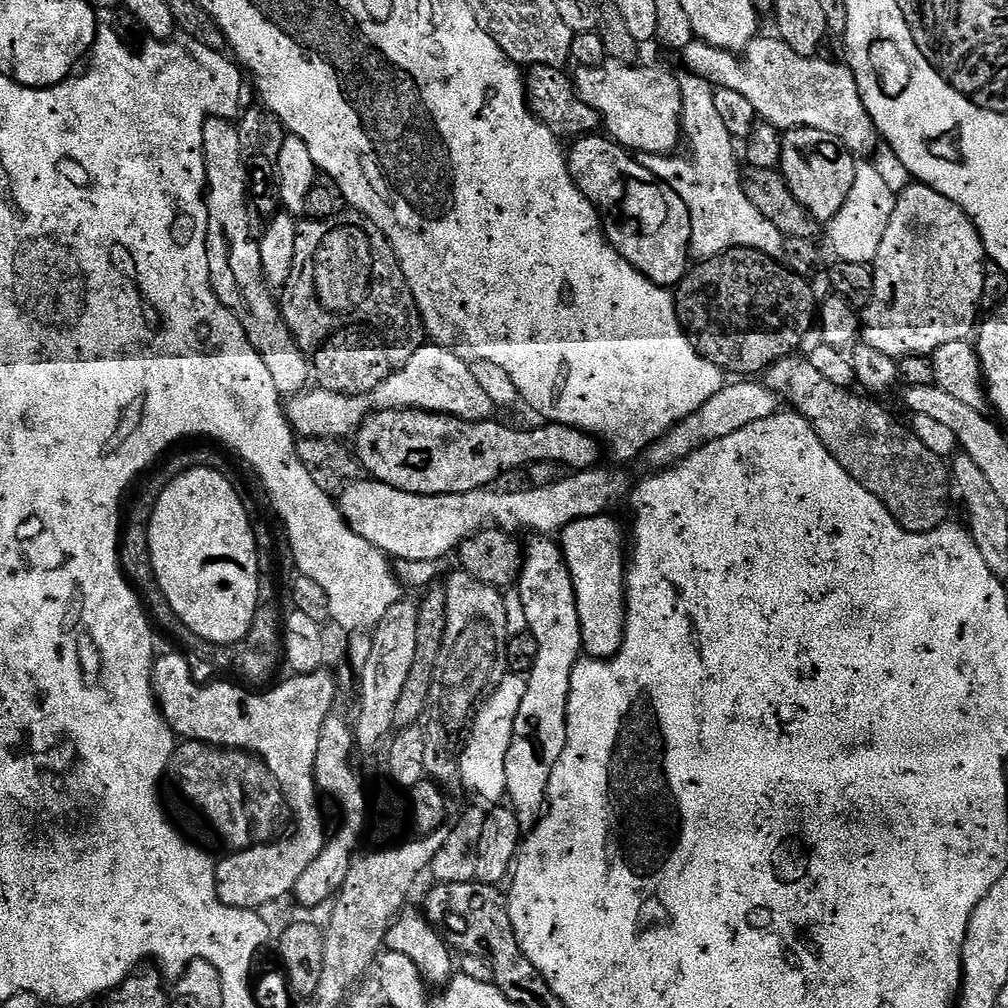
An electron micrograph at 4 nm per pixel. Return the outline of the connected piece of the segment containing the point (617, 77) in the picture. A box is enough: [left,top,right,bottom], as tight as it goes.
[574,62,682,156]

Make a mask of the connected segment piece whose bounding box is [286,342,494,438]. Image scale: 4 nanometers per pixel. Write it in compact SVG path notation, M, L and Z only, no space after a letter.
M435 342L425 343L414 355L403 361L401 370L393 371L368 396L343 396L327 392L319 386L306 390L287 401L286 413L297 437L322 436L325 438L351 437L363 424L364 419L375 409L419 410L438 412L445 416L456 416L459 420L481 421L489 419L494 412L489 395L478 386L469 361L452 353L453 349Z

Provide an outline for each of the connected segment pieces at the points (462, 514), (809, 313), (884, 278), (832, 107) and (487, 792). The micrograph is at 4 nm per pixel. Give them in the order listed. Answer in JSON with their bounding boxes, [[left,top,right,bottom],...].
[[338,467,630,562],[674,248,818,374],[862,182,985,358],[682,35,878,158],[459,675,528,801]]

